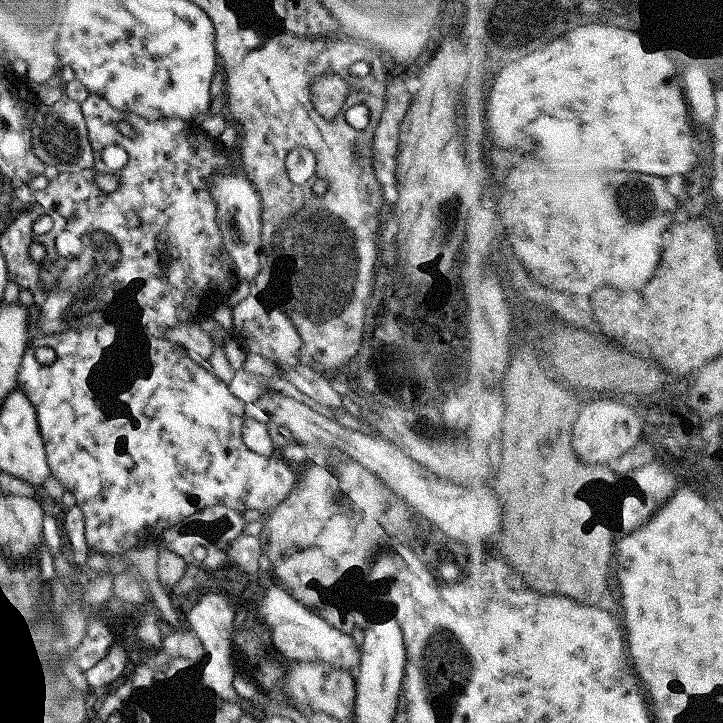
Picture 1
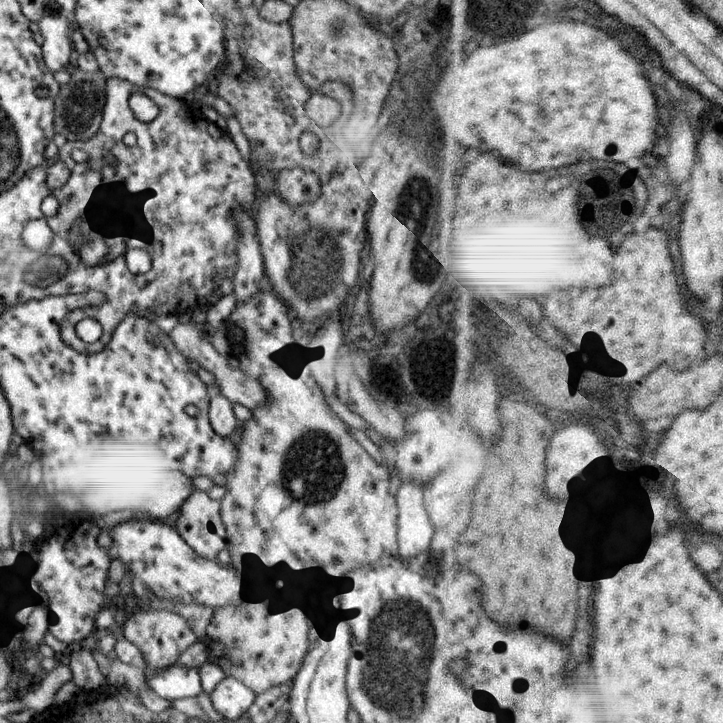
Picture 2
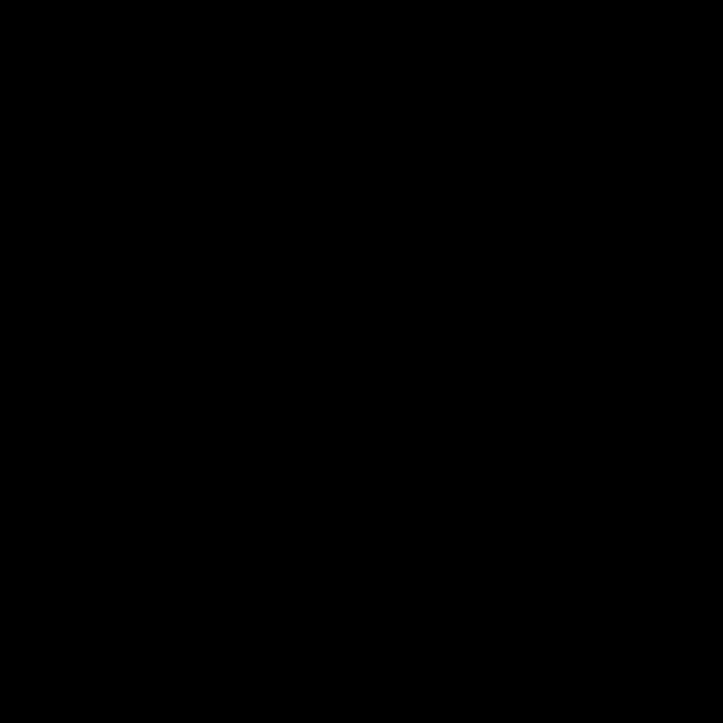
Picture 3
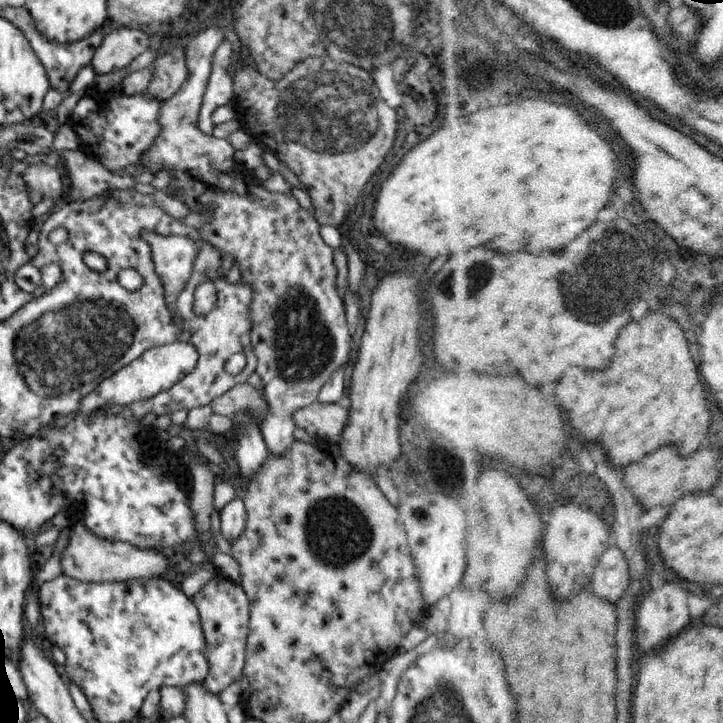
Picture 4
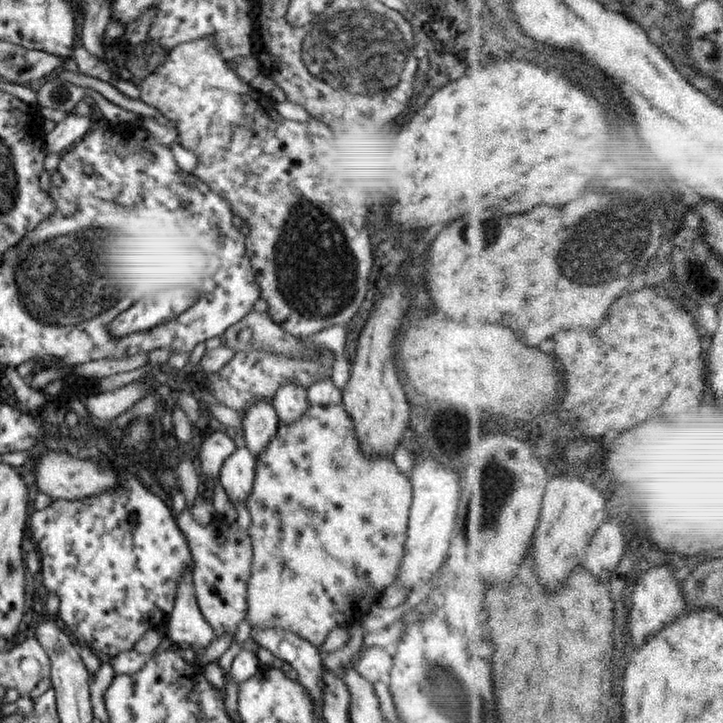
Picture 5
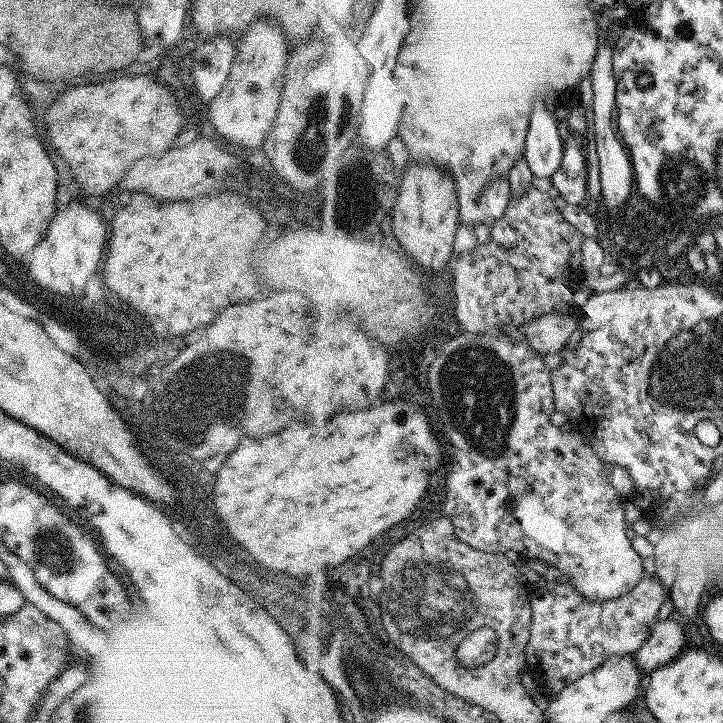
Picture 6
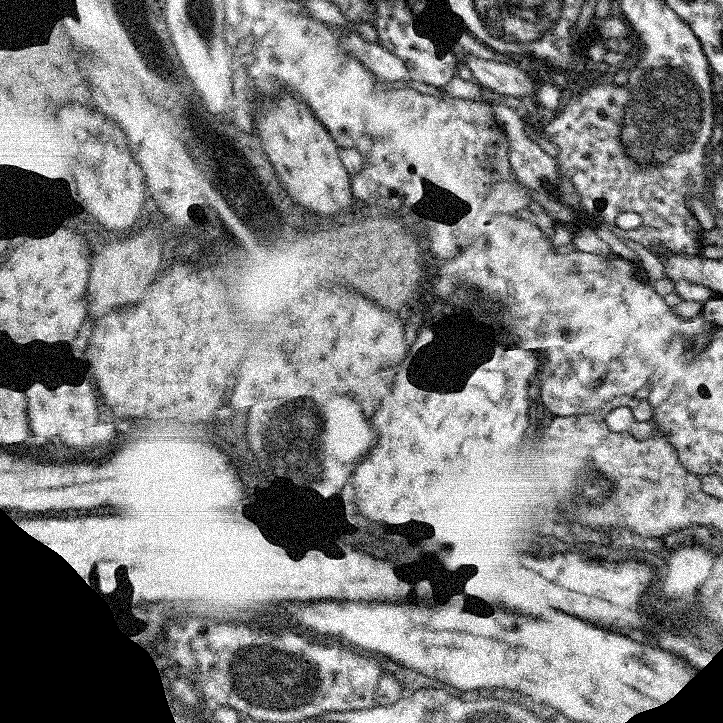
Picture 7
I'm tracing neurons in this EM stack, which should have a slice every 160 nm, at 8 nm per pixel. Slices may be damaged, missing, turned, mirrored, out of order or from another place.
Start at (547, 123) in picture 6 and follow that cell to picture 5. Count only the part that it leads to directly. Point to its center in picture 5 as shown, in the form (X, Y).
(237, 478)

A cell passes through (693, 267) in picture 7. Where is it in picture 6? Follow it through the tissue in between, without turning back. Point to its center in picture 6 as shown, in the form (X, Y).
(690, 575)

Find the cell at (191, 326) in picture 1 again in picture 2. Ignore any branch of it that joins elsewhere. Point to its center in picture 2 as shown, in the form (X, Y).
(238, 389)

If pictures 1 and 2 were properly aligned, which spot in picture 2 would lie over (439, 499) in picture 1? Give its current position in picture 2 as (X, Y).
(416, 497)

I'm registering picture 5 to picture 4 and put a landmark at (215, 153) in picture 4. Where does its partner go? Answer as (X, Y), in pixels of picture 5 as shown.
(236, 86)

